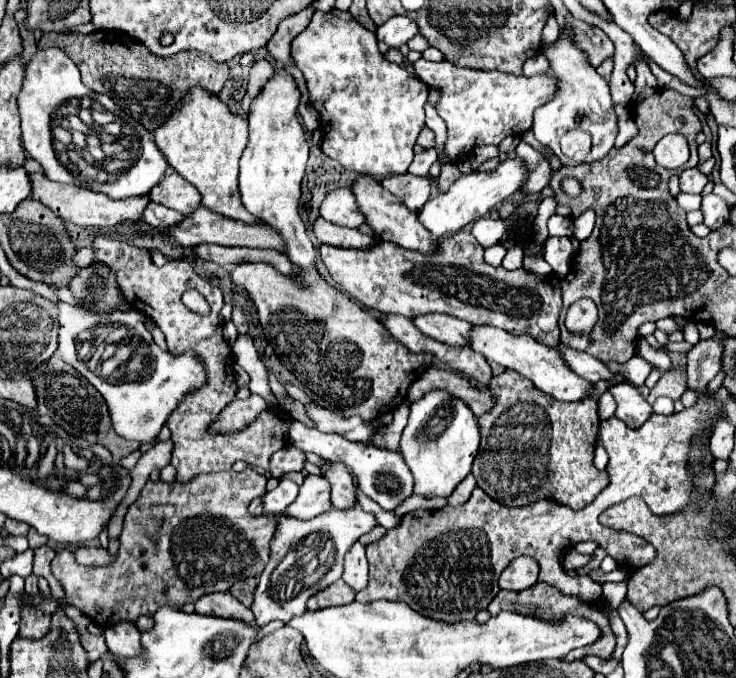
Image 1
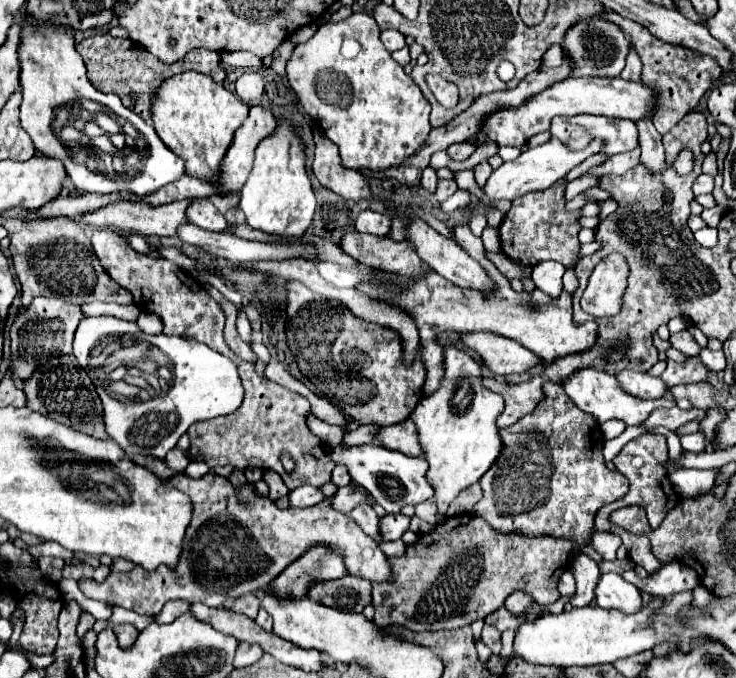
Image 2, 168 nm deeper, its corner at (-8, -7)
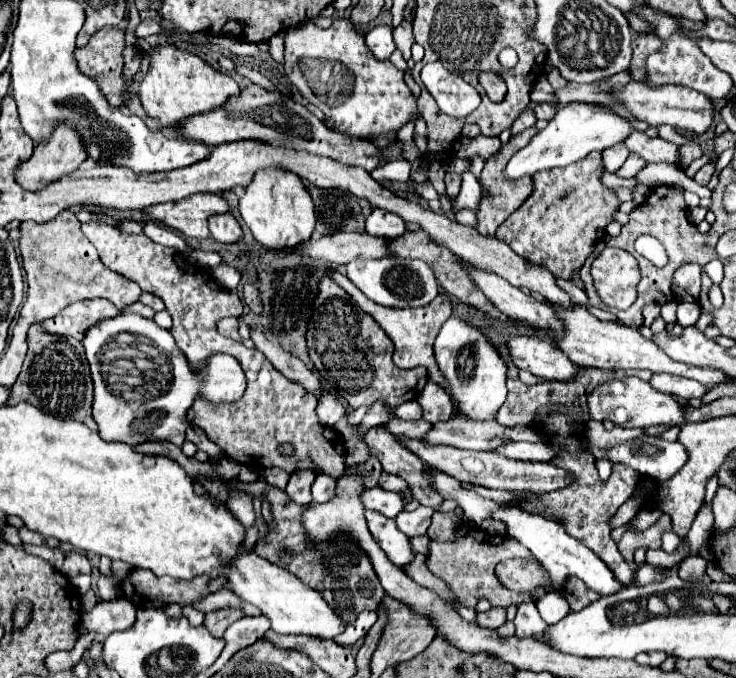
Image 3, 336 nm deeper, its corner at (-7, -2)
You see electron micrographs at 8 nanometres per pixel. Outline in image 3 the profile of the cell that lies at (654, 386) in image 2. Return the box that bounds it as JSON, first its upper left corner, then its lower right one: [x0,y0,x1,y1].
[650,375,708,401]

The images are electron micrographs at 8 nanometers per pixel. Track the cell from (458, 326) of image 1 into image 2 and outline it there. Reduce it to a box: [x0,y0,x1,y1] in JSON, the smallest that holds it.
[459,332,537,374]

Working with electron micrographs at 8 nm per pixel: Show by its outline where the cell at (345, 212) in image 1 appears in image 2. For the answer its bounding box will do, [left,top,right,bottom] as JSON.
[353,210,391,236]

